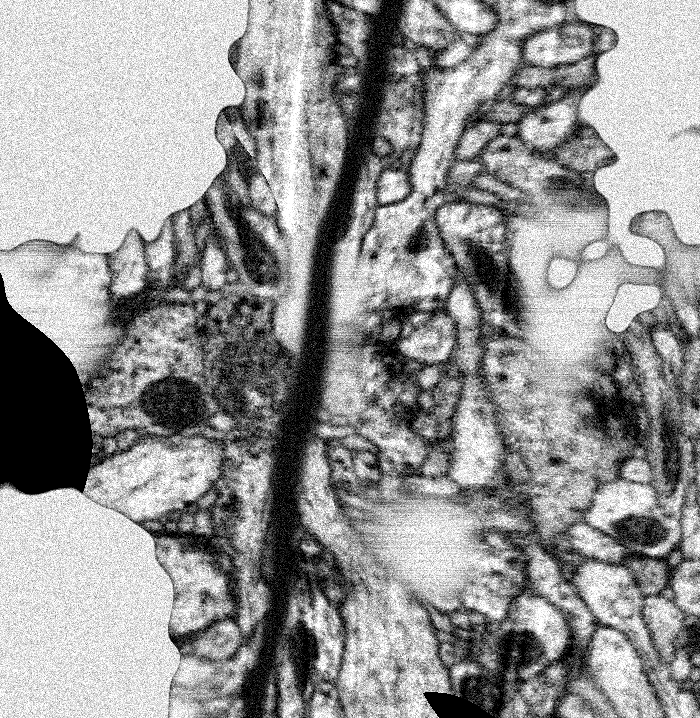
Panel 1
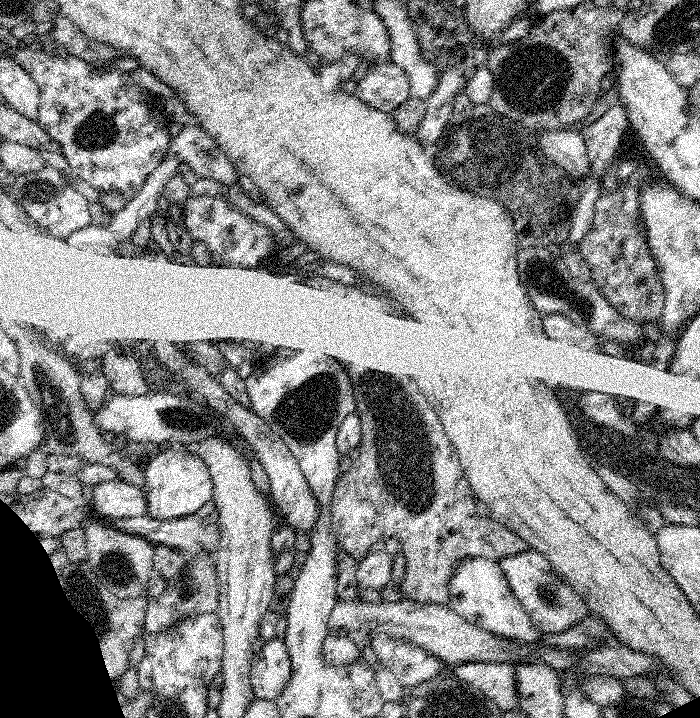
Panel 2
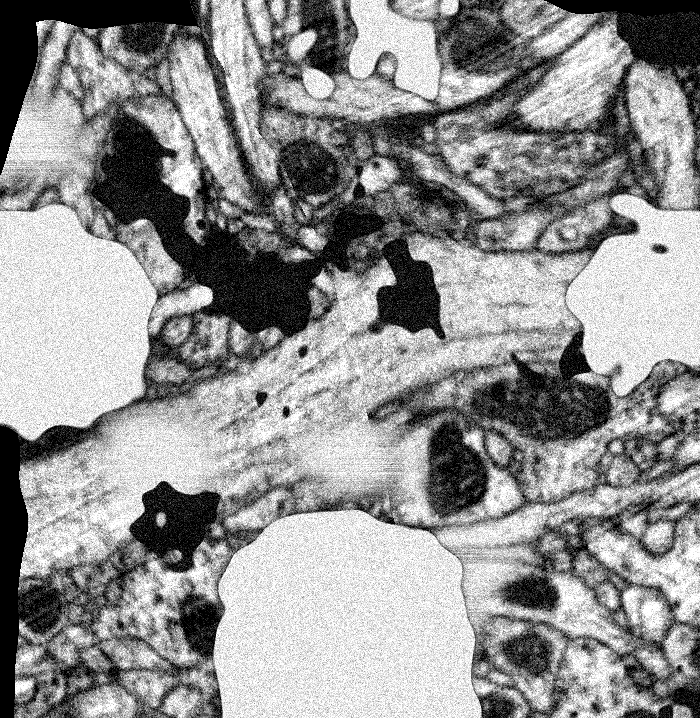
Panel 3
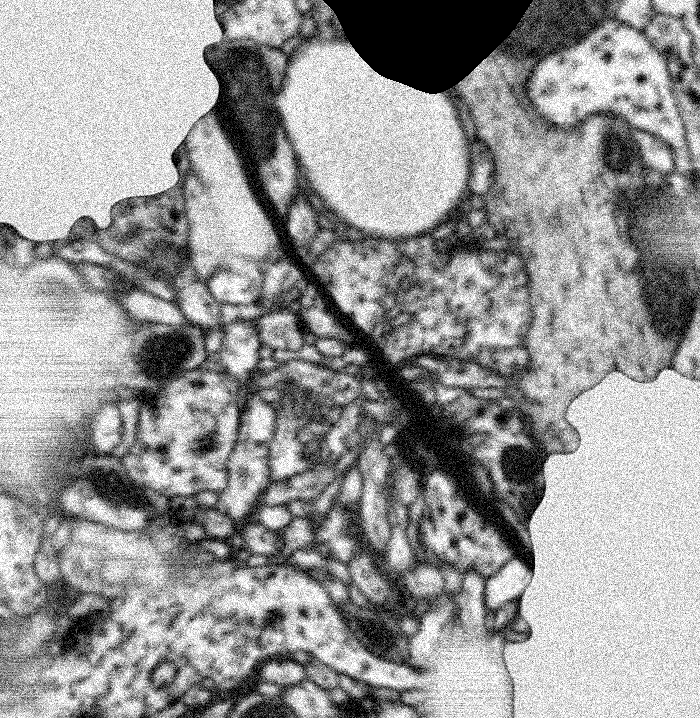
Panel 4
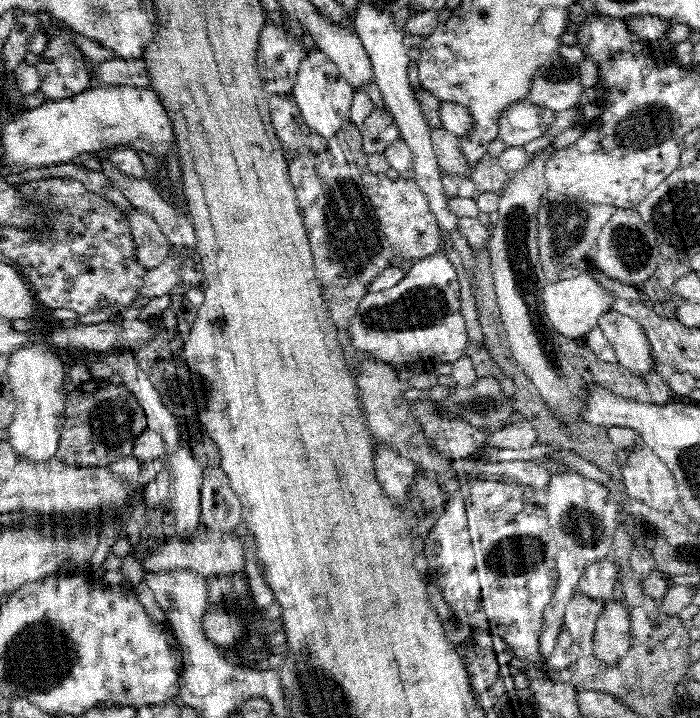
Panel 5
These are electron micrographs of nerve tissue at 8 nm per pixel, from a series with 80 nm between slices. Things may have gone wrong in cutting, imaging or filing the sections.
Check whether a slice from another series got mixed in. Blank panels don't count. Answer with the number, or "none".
4

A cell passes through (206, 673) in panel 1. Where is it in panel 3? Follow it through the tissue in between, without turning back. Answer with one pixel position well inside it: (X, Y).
(73, 196)

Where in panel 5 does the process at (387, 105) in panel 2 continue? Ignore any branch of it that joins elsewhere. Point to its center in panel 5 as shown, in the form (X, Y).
(219, 506)

